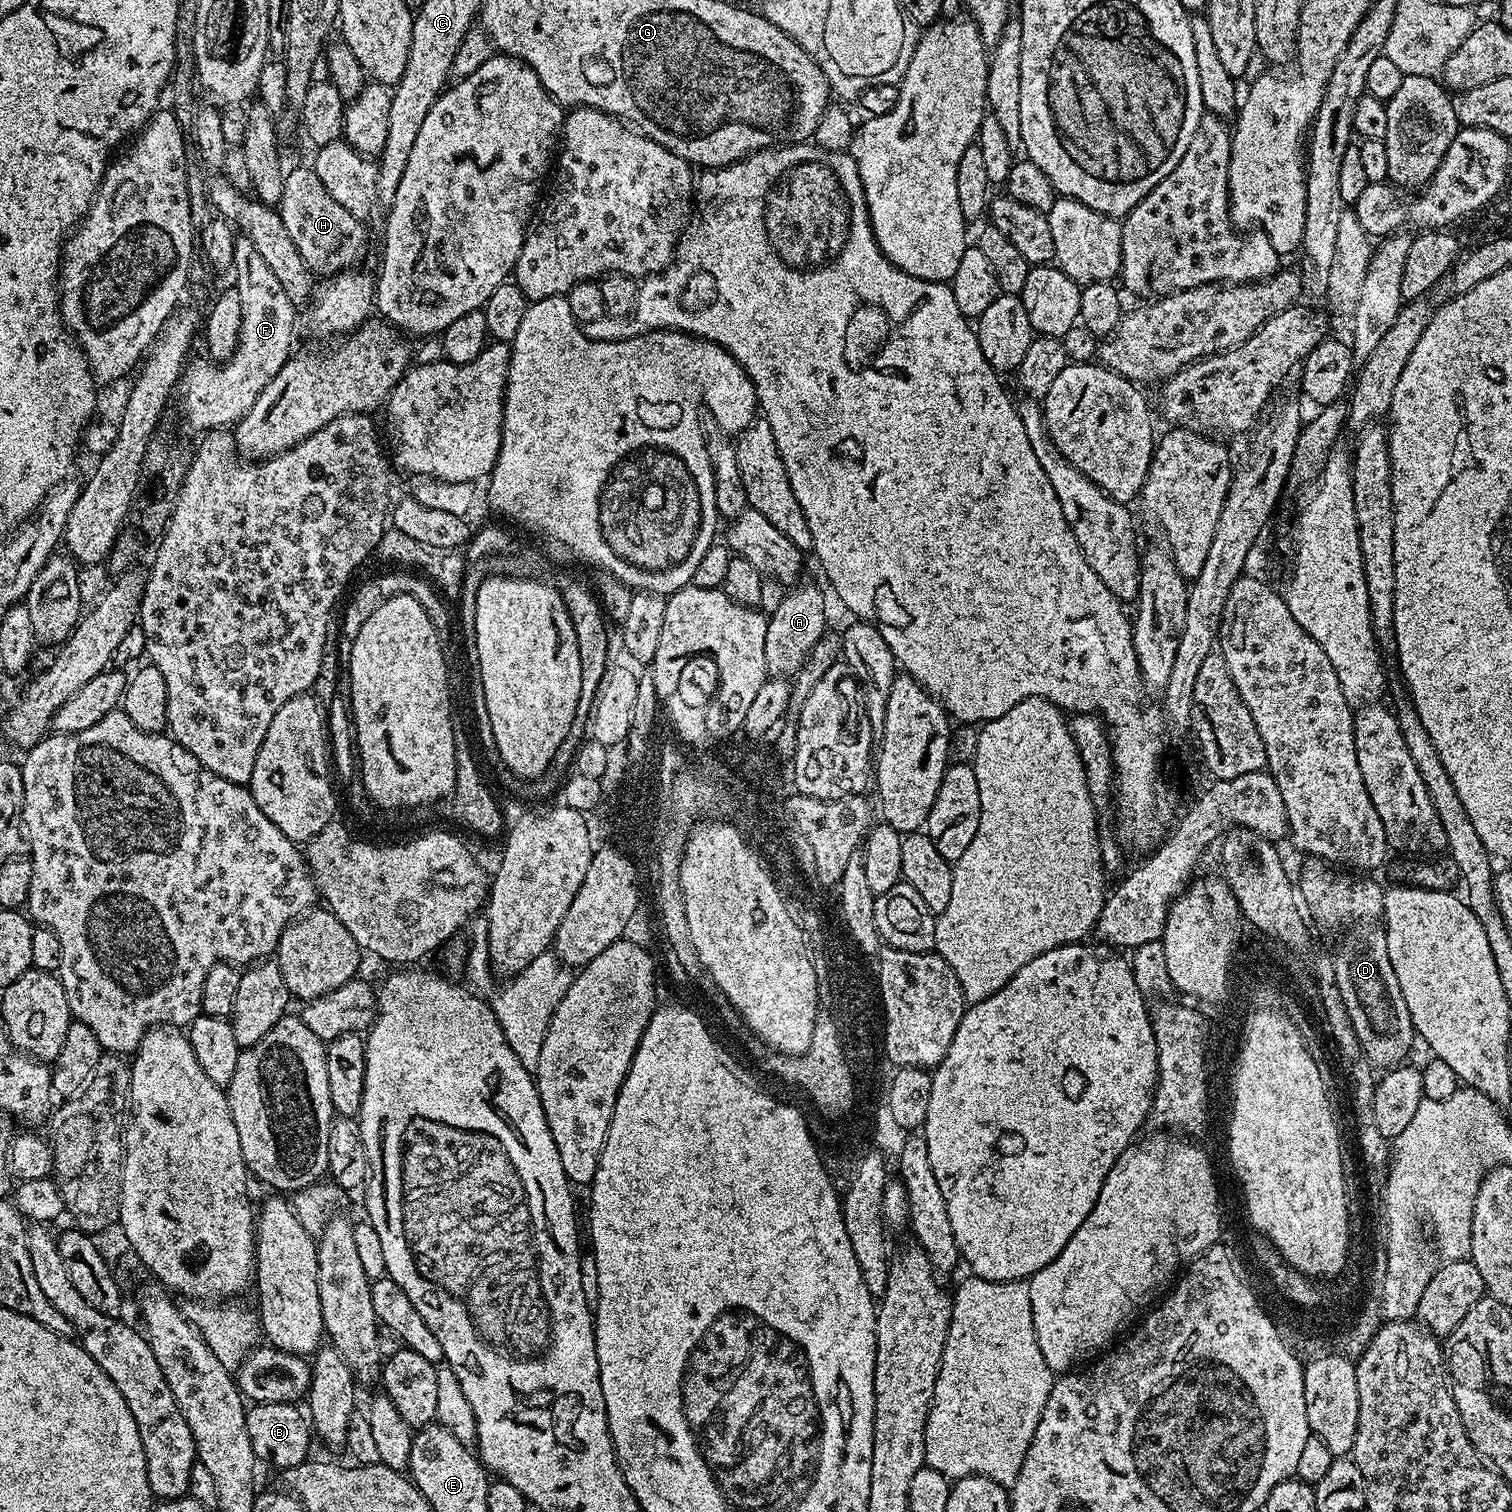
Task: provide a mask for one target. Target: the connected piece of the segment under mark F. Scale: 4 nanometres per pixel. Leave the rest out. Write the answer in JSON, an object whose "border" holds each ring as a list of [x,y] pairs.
{"border":[[[243,234],[235,237],[234,256],[231,271],[236,274],[234,286],[238,290],[238,299],[242,302],[242,330],[238,338],[238,346],[229,360],[223,362],[213,362],[211,359],[193,359],[187,365],[186,375],[182,380],[182,392],[184,388],[184,416],[188,419],[188,424],[192,428],[199,430],[220,430],[223,424],[235,426],[258,402],[258,394],[266,390],[266,386],[282,370],[282,366],[287,362],[288,357],[293,355],[292,339],[296,336],[296,312],[297,305],[290,302],[290,297],[286,295],[286,290],[282,290],[282,285],[278,283],[278,278],[274,275],[274,270],[266,266],[262,254],[254,248],[254,242]]]}

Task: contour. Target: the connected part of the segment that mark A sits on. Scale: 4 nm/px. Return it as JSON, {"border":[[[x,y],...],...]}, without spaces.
{"border":[[[797,583],[785,591],[778,610],[768,617],[766,626],[766,670],[772,678],[791,678],[804,665],[810,650],[826,631],[824,596],[812,584]]]}

